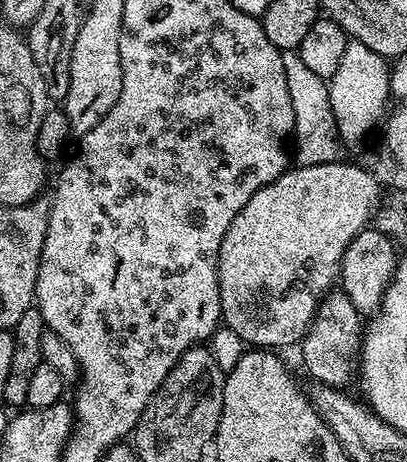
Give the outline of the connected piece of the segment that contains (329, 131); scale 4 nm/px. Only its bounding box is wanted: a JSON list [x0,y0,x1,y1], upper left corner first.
[281,50,344,167]

